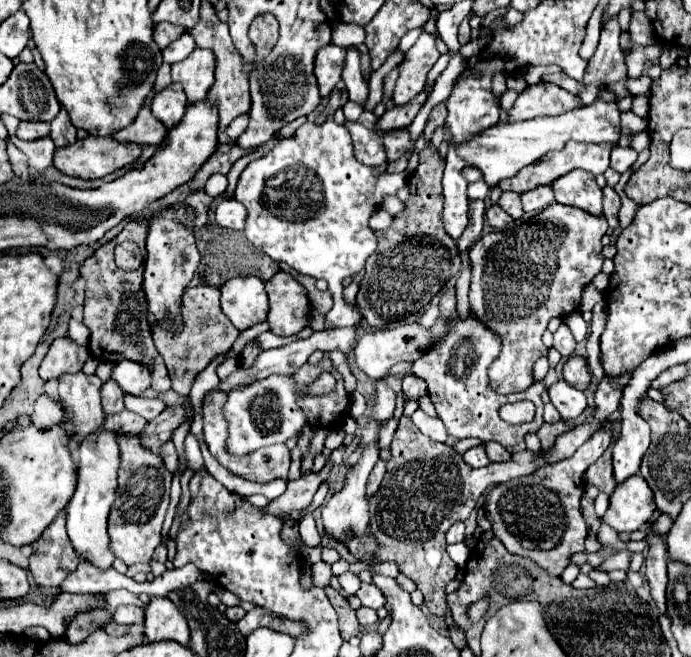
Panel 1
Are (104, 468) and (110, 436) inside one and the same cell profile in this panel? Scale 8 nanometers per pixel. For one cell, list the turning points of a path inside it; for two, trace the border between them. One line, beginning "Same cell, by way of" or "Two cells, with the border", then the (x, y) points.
Same cell, by way of (110, 452)

